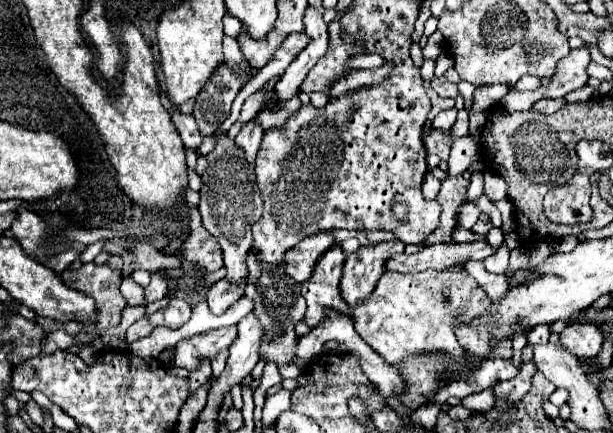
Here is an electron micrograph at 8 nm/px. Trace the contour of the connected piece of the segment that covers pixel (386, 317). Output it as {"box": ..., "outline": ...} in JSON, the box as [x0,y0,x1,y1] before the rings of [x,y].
{"box":[352,267,490,379],"outline":[[[450,267],[444,271],[424,271],[424,273],[410,273],[402,275],[398,271],[386,271],[378,281],[376,289],[352,309],[352,321],[356,333],[390,365],[400,365],[410,355],[420,353],[448,353],[460,365],[458,379],[470,375],[472,367],[478,363],[470,363],[464,359],[464,351],[460,349],[454,323],[456,321],[472,321],[484,313],[490,305],[490,297],[486,291],[476,283],[474,277],[466,273],[464,267]]]}

